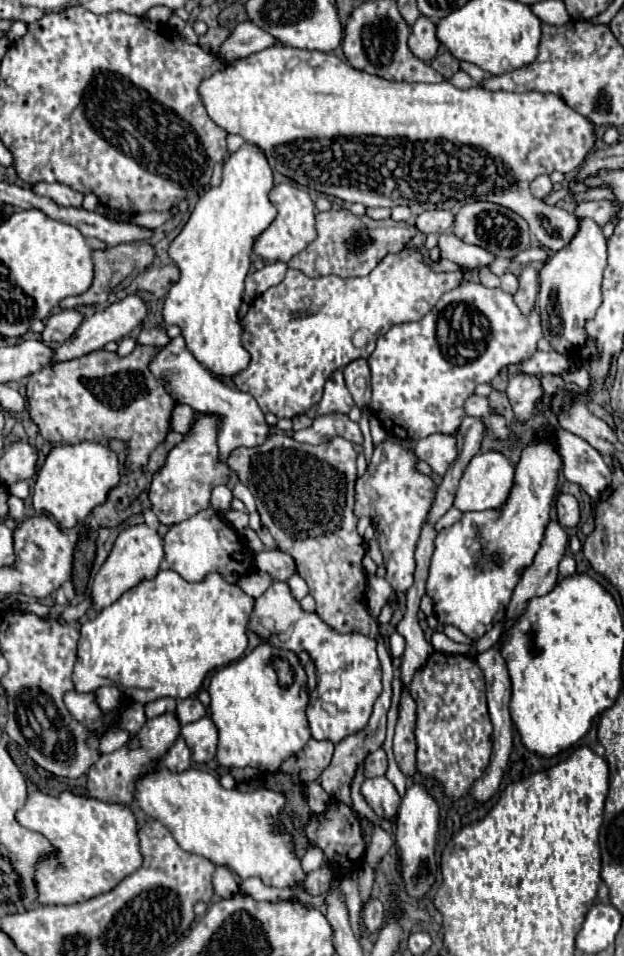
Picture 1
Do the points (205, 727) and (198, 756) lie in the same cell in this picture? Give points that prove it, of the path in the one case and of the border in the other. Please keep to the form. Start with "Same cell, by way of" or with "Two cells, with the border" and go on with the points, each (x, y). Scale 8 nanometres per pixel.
Same cell, by way of (209, 739), (198, 749)

